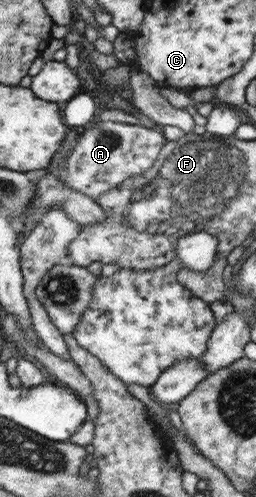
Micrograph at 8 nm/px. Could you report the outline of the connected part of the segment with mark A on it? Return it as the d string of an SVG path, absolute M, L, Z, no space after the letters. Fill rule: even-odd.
M92 120L90 128L86 128L76 140L62 164L62 177L65 186L85 194L95 200L111 188L120 186L132 176L139 176L149 170L158 150L162 148L164 138L160 131L143 127L141 124L124 124L123 122L104 122Z

